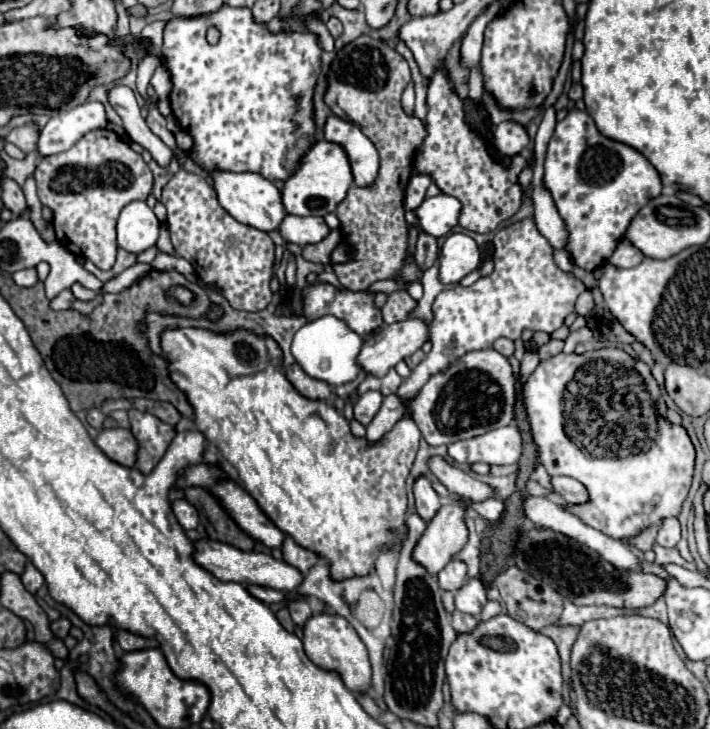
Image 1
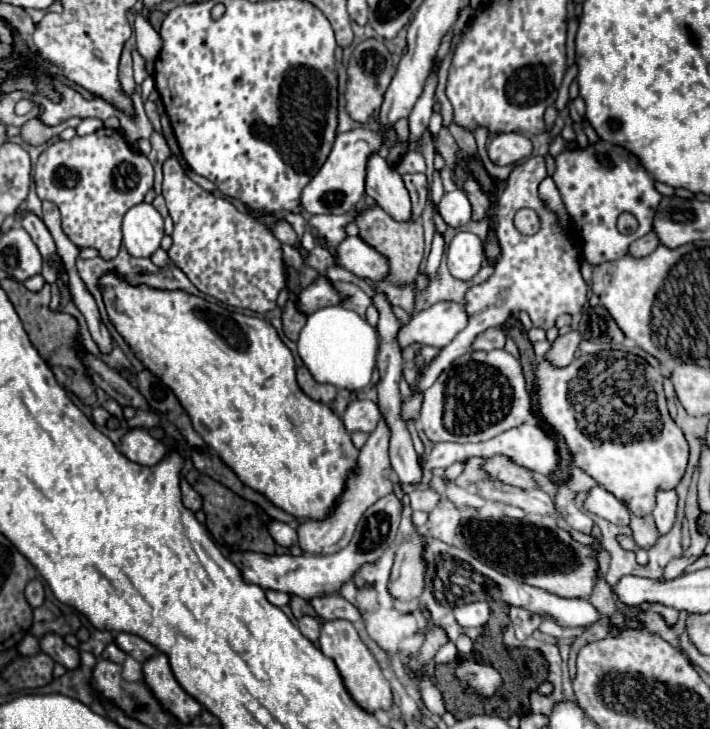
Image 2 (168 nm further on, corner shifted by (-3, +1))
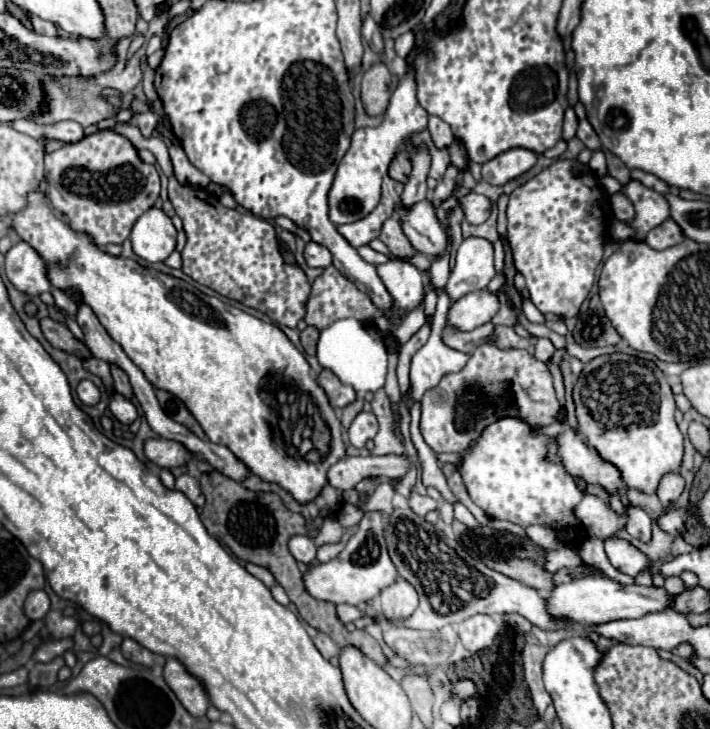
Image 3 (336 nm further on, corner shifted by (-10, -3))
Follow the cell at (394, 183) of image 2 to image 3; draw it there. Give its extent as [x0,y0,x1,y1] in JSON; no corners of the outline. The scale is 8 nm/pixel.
[396,203,448,259]

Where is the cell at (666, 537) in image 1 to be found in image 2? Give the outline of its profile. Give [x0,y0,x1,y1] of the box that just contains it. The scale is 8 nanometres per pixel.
[653,491,677,535]

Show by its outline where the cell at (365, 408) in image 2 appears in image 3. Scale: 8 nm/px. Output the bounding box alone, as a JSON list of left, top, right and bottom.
[348,411,378,449]

